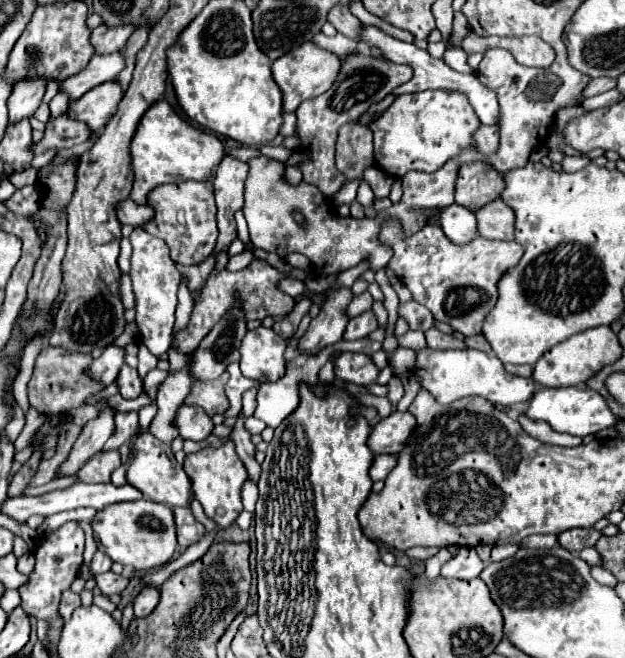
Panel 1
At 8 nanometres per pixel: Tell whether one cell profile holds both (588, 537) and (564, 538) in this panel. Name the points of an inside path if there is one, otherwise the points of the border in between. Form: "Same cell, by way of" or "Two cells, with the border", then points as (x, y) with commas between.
Same cell, by way of (576, 544)

